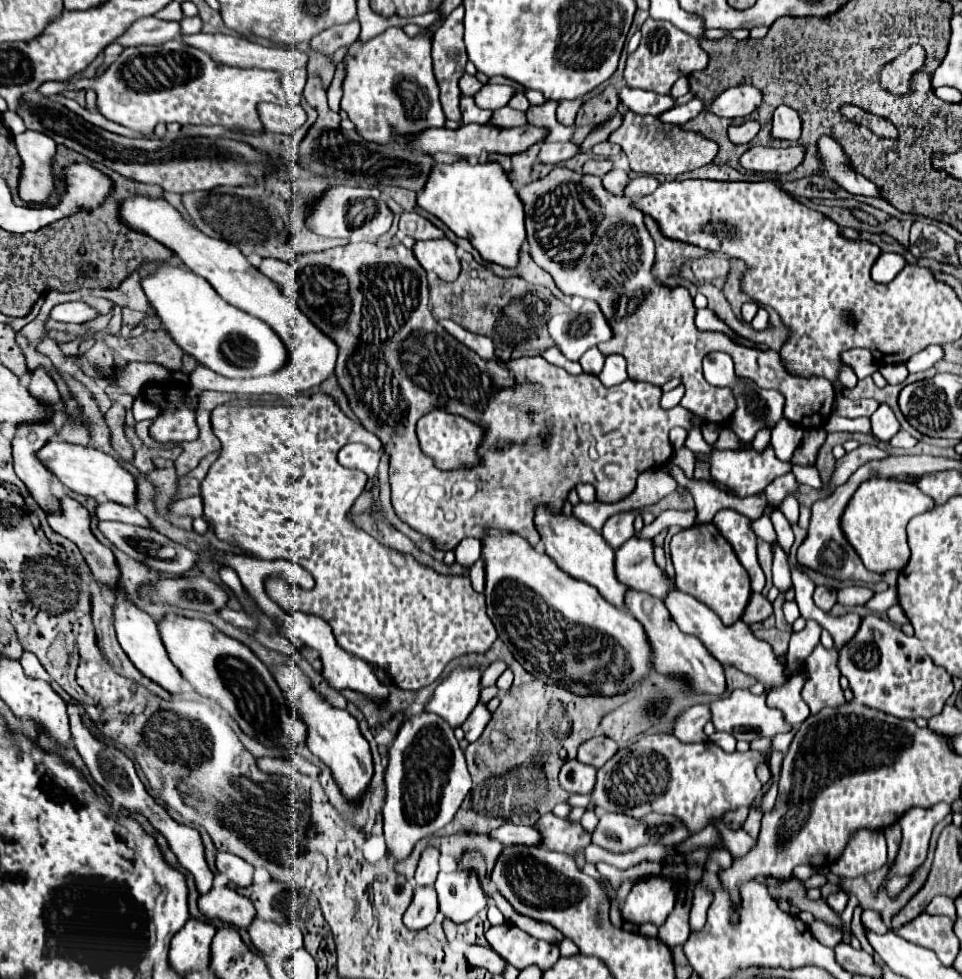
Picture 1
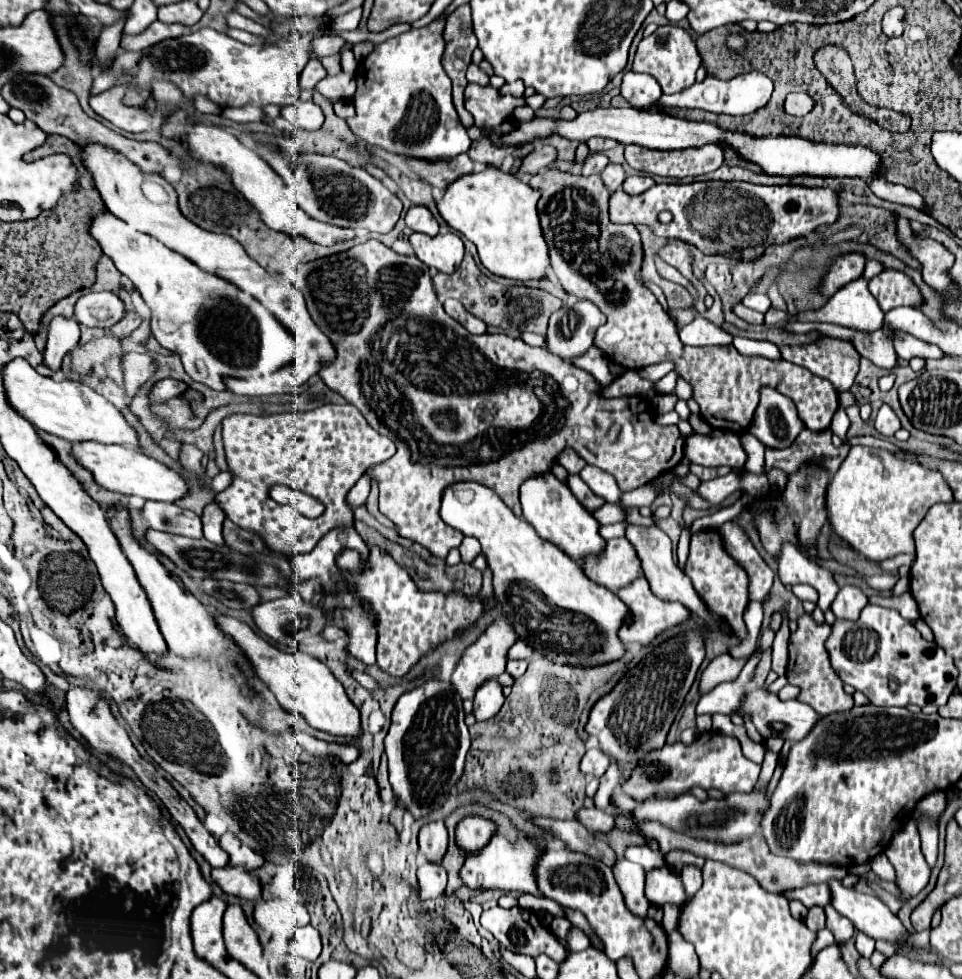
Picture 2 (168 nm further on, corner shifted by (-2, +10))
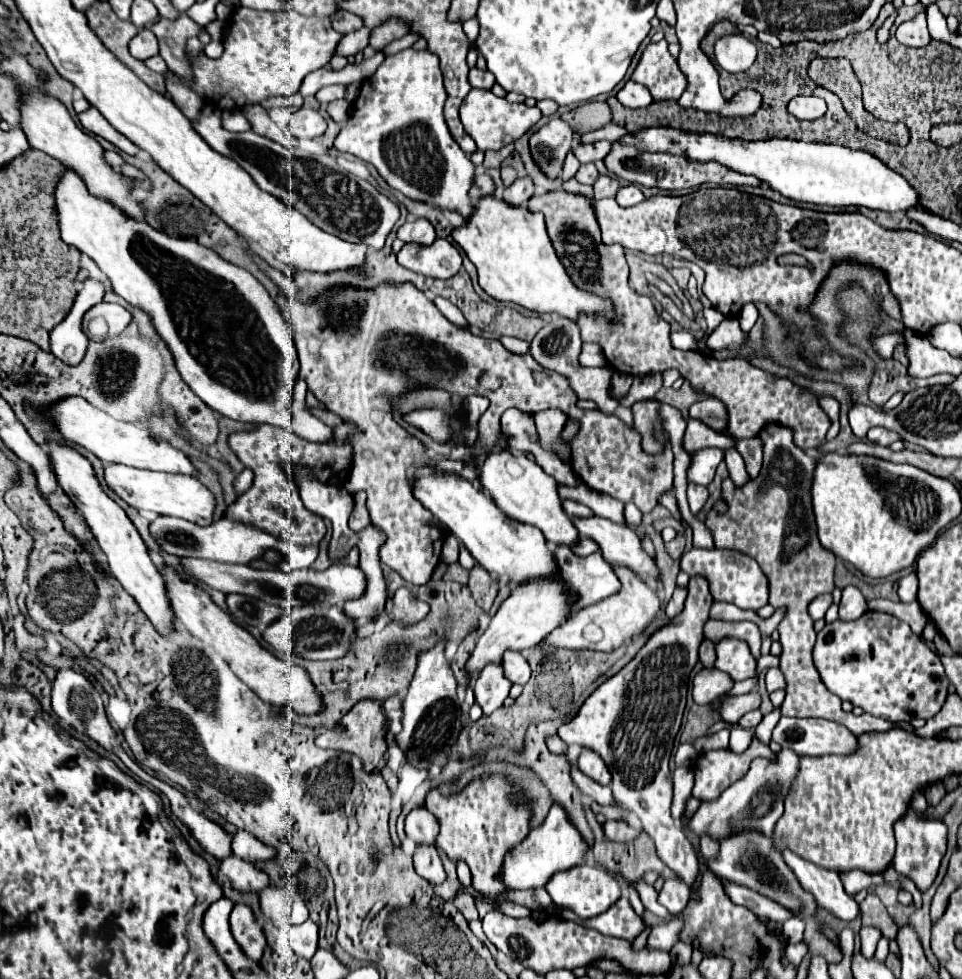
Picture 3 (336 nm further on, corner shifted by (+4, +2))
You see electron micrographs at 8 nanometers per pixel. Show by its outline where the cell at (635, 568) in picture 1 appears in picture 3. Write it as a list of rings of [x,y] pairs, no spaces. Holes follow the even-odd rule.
[[[558,545],[554,549],[554,561],[558,565],[556,577],[542,577],[542,579],[528,579],[520,583],[512,595],[500,605],[498,613],[492,617],[488,629],[482,633],[466,669],[470,675],[480,671],[486,663],[500,663],[506,649],[526,651],[538,645],[546,635],[550,635],[556,627],[570,619],[576,611],[594,605],[618,591],[620,581],[614,575],[610,563],[602,559],[602,553],[596,551],[588,557],[578,557],[570,551],[568,545]],[[576,595],[576,601],[572,601]]]

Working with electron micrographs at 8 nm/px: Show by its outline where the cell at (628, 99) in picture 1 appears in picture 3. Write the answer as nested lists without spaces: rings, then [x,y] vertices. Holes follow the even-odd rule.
[[[628,81],[620,91],[618,91],[618,101],[626,107],[638,109],[638,107],[648,107],[652,103],[652,95],[644,85],[638,85],[634,81]]]

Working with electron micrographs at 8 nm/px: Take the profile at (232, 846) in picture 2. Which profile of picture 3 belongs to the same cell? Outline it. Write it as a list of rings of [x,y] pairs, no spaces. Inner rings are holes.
[[[238,831],[234,835],[234,843],[232,843],[232,853],[234,855],[242,855],[242,859],[250,859],[252,863],[258,861],[266,861],[276,857],[276,849],[270,845],[264,845],[260,839],[256,839],[252,833],[248,831]]]

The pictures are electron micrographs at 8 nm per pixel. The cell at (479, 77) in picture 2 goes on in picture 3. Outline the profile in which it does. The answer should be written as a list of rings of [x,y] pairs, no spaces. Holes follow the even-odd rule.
[[[478,67],[470,69],[470,83],[478,89],[490,89],[494,85],[494,75],[490,71],[482,71]]]

